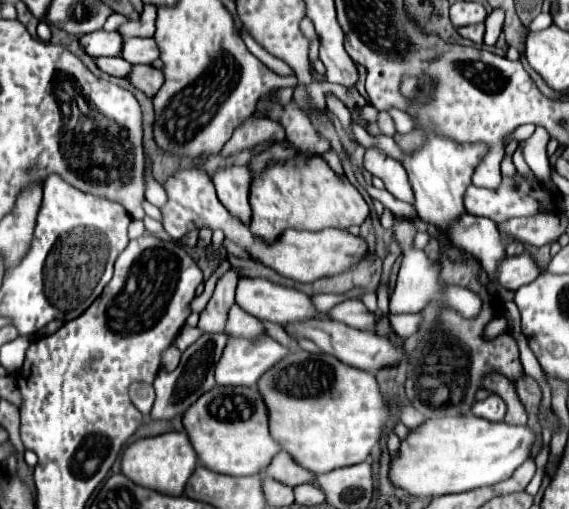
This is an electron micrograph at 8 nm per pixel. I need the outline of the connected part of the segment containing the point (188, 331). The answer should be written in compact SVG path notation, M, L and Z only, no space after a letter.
M184 325L182 331L178 333L174 345L176 345L180 351L184 351L184 349L190 347L200 335L202 335L202 329L198 329L198 327L190 327L190 325Z

